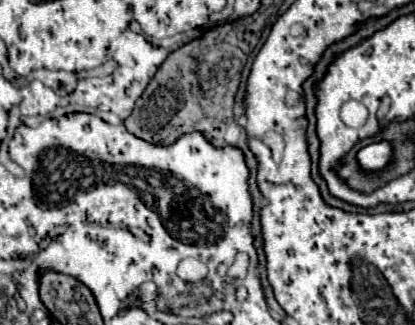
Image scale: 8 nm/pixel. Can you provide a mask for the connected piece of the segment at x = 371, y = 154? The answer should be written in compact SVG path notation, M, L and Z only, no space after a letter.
M387 141L367 145L359 151L357 159L359 159L361 167L367 169L367 171L381 171L391 159L391 147L389 147Z

